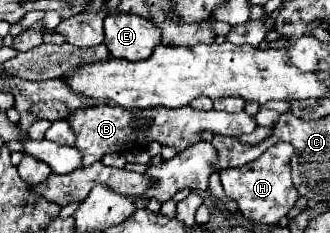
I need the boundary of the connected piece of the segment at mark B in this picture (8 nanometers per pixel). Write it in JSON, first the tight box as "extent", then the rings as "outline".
{"extent":[68,104,256,166],"outline":[[[98,104],[90,108],[74,110],[68,116],[70,126],[76,130],[76,148],[84,154],[84,166],[90,166],[106,154],[124,152],[124,144],[136,144],[144,146],[150,142],[160,142],[162,146],[172,146],[176,152],[186,150],[188,146],[198,144],[202,138],[200,134],[204,130],[220,136],[242,136],[250,134],[256,128],[256,122],[246,112],[228,114],[228,112],[204,112],[194,110],[192,106],[184,106],[178,110],[166,110],[166,108],[150,108],[150,110],[124,110],[118,106]]]}

